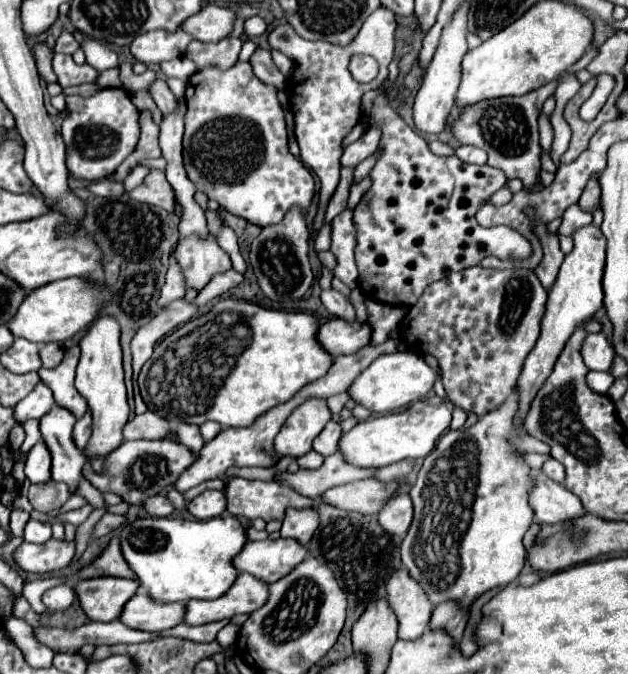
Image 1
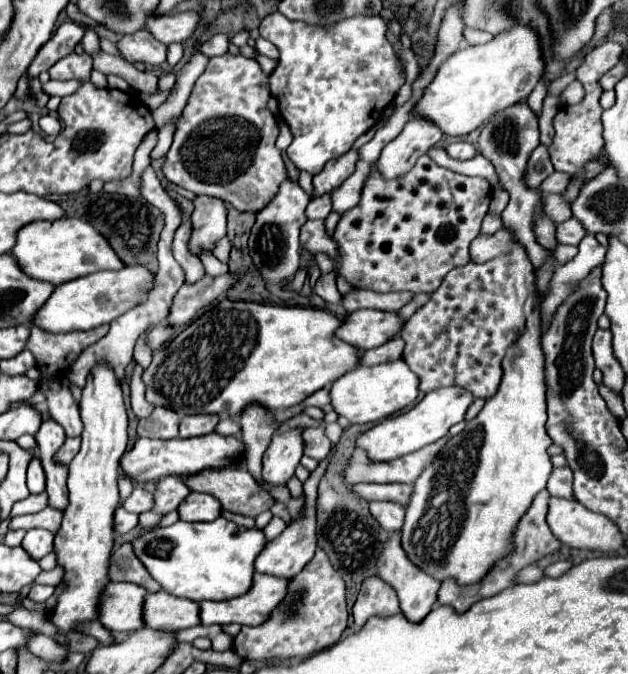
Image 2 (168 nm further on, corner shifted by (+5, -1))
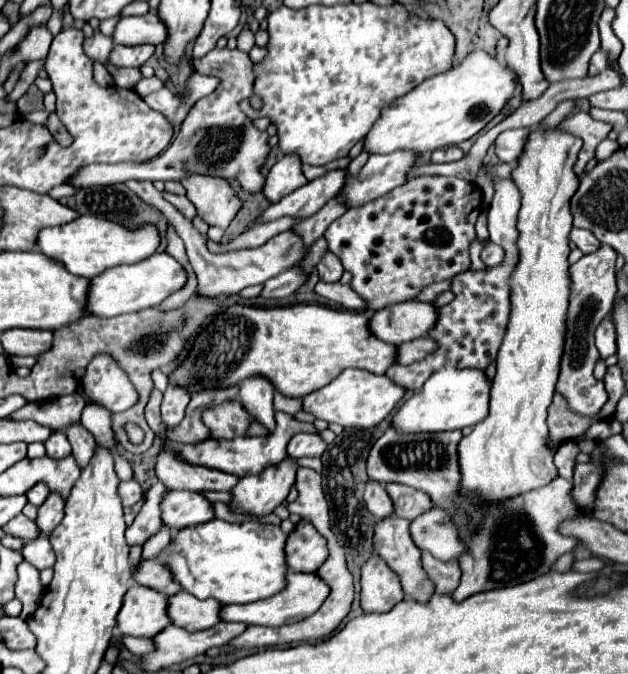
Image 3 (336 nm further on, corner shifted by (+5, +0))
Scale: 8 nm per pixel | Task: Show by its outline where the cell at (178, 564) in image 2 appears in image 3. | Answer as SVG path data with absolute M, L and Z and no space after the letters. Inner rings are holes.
M213 519L203 525L179 529L173 535L171 545L159 555L175 581L181 583L185 591L199 599L219 599L223 605L229 603L253 603L267 599L287 587L287 561L285 561L287 535L279 525L261 523L257 519L227 523ZM203 591L223 591L223 593L203 593Z

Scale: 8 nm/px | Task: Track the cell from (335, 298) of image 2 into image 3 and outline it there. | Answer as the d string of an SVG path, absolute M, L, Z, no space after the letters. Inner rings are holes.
M327 251L327 253L321 257L321 261L319 261L319 265L317 265L317 271L319 271L321 281L333 283L333 281L339 281L339 279L341 279L341 275L343 275L343 265L341 265L341 261L339 261L331 251Z

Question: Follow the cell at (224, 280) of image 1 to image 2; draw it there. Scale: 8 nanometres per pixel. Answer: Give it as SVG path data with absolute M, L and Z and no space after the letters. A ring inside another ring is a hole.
M203 254L201 262L203 262L203 268L205 268L205 274L209 274L209 276L223 276L223 274L229 272L227 264L219 262L213 254Z

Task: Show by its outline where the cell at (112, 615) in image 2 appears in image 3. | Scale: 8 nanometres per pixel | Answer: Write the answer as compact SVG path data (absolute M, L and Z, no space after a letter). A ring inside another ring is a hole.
M139 585L131 587L117 615L119 631L133 637L155 637L159 631L171 625L167 615L167 601L169 597L155 589Z

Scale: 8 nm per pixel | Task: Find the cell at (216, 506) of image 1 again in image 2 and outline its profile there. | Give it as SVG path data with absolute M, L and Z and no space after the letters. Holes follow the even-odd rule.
M191 492L179 506L179 516L185 522L211 522L219 518L221 504L215 496Z

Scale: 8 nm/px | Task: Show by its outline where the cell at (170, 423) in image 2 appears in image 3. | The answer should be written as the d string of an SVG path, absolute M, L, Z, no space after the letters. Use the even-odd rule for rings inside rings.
M171 383L163 395L163 405L161 405L161 415L163 415L163 423L167 427L173 427L177 423L183 421L185 417L185 409L191 401L191 393L177 385L177 383Z

